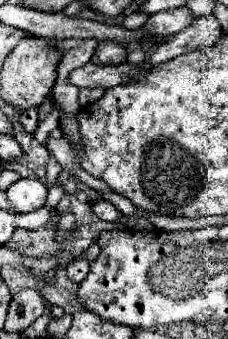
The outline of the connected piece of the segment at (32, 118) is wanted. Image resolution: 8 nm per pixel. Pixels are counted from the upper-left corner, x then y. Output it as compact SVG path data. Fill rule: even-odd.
M33 107L31 111L25 111L25 113L19 117L19 121L21 121L21 125L23 125L23 129L25 129L27 133L33 133L35 127L37 127L37 107Z

